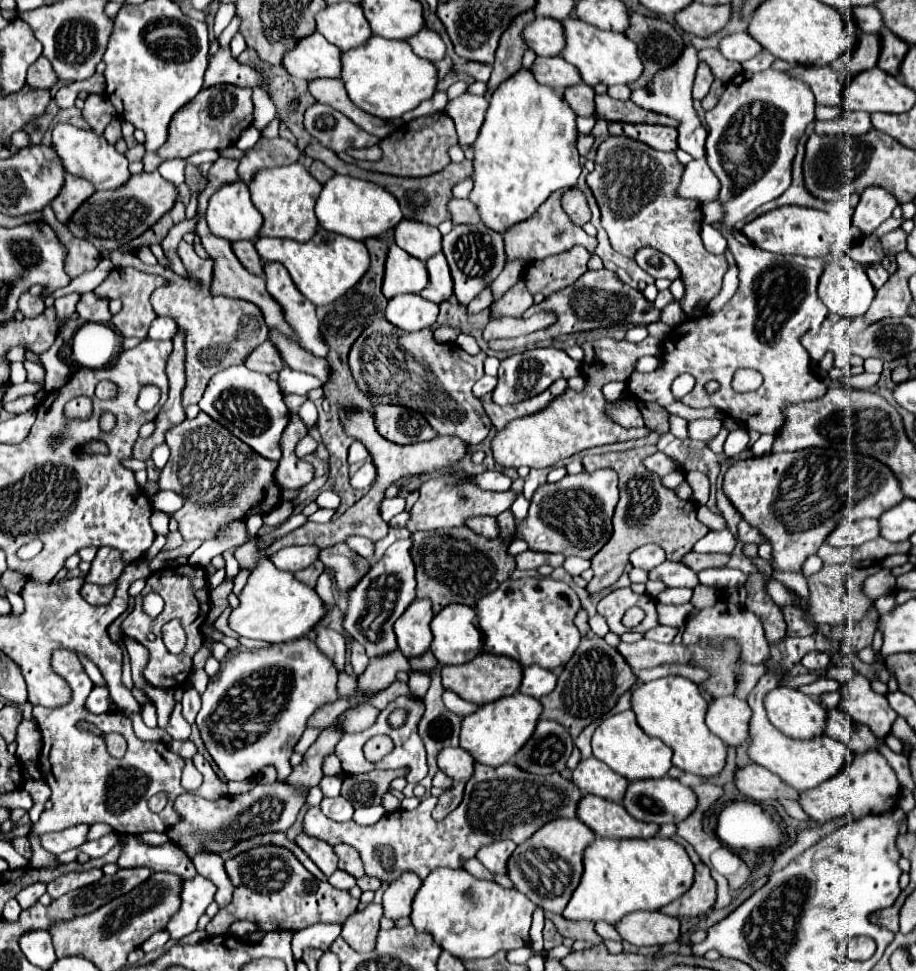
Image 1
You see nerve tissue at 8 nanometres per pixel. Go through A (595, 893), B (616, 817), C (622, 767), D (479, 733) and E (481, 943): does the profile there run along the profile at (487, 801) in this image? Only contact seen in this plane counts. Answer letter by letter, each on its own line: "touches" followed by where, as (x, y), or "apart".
A: apart
B: touches (576, 805)
C: apart
D: touches (491, 765)
E: touches (442, 867)

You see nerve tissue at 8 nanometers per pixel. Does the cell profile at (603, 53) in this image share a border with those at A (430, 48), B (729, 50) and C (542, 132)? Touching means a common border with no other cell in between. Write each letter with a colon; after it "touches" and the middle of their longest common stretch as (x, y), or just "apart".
A: apart
B: apart
C: apart

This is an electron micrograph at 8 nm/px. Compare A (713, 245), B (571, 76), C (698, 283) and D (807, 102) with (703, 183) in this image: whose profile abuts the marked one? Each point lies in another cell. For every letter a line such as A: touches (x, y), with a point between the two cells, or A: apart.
A: apart
B: apart
C: touches (680, 196)
D: touches (715, 176)

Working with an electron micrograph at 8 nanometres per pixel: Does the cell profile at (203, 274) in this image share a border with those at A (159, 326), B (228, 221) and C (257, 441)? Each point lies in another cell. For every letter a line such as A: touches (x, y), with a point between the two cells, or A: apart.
A: touches (171, 318)
B: apart
C: touches (212, 378)

